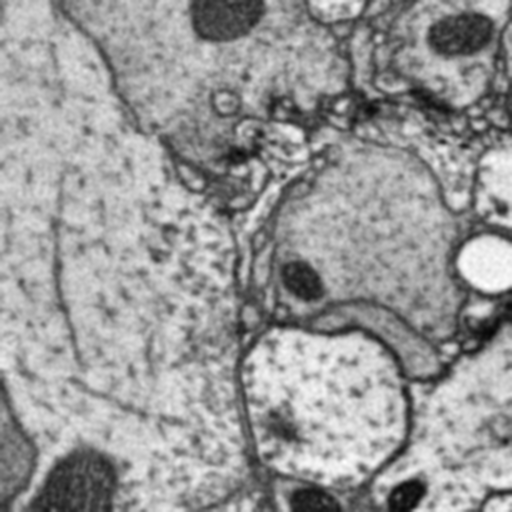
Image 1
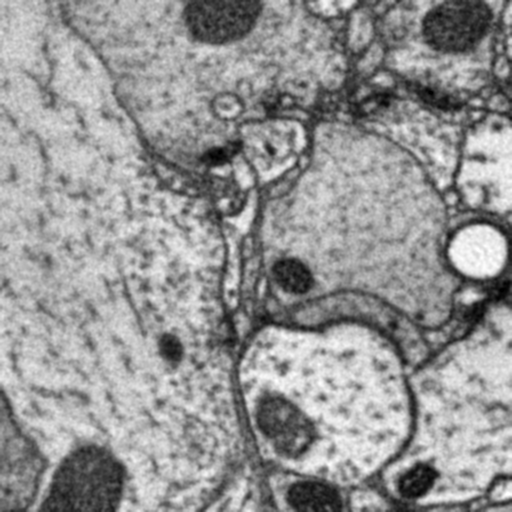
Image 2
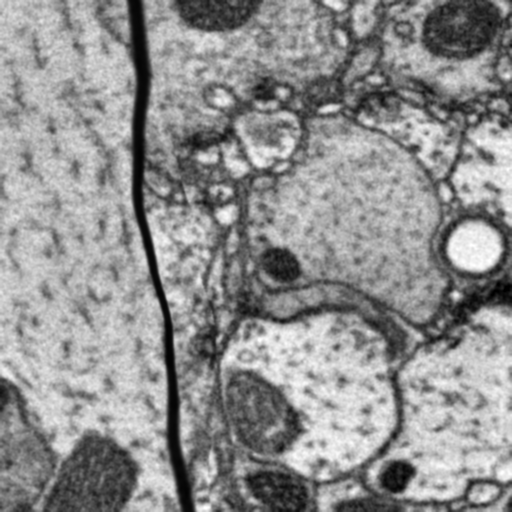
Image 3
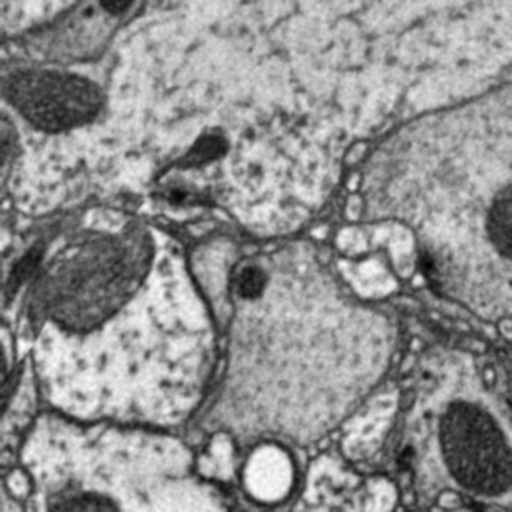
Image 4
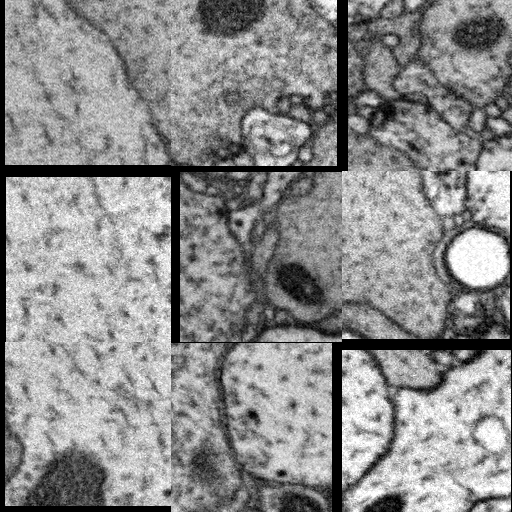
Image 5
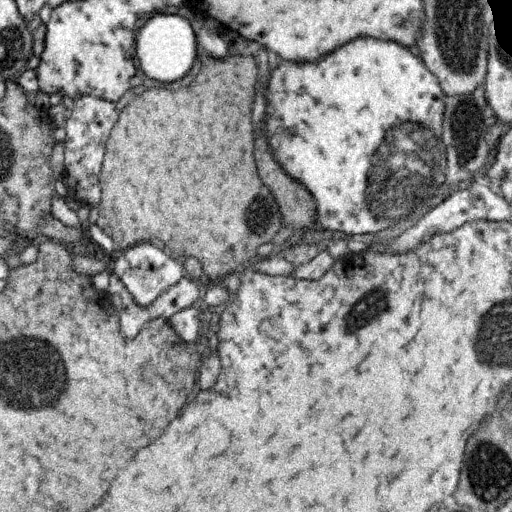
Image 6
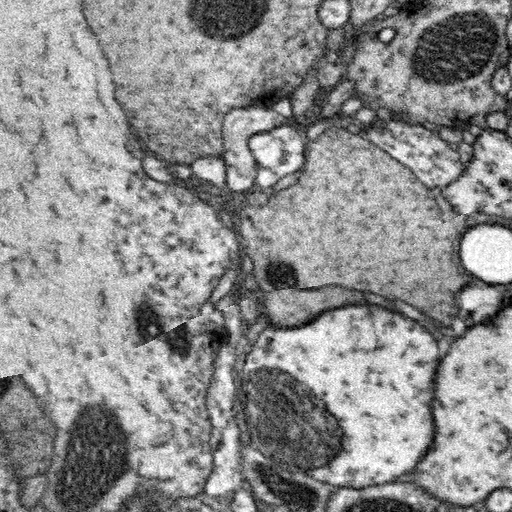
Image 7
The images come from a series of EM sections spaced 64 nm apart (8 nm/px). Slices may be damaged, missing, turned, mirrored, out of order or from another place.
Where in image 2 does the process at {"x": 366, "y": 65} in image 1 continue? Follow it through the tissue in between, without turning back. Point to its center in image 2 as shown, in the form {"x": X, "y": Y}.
{"x": 360, "y": 27}

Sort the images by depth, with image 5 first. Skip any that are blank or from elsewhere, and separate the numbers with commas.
5, 1, 2, 3, 6, 7, 4

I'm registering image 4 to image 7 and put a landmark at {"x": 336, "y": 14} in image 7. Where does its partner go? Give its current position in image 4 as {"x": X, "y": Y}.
{"x": 511, "y": 333}

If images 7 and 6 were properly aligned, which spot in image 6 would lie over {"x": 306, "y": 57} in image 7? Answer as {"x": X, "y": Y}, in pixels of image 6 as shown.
{"x": 45, "y": 281}

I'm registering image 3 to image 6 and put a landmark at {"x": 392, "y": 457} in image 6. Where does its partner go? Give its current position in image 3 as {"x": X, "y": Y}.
{"x": 33, "y": 312}

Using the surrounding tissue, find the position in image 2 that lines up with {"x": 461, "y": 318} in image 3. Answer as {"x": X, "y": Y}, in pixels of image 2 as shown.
{"x": 473, "y": 318}

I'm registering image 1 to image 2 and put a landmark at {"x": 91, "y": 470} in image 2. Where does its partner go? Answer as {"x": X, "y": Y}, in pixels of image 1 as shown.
{"x": 89, "y": 461}

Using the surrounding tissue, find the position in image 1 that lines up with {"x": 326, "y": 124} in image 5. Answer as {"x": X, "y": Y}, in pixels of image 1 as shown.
{"x": 321, "y": 128}

